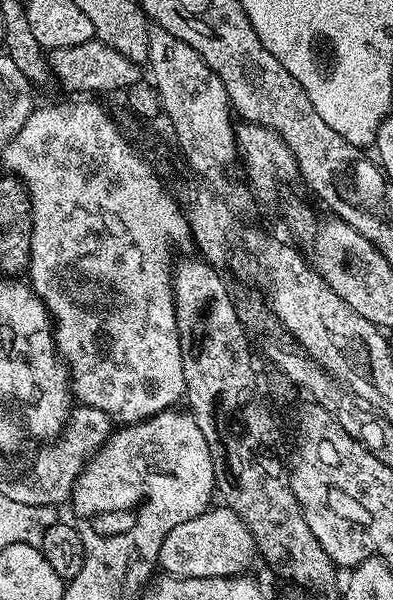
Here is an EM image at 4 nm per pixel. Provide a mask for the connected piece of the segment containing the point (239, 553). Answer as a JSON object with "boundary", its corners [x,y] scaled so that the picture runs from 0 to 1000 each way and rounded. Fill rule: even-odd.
{"boundary":[[[555,843],[555,850],[524,848],[519,857],[466,867],[466,873],[445,873],[425,887],[399,928],[399,943],[417,955],[448,963],[590,963],[611,958],[621,952],[613,948],[649,930],[644,895],[618,867],[580,843]]]}

